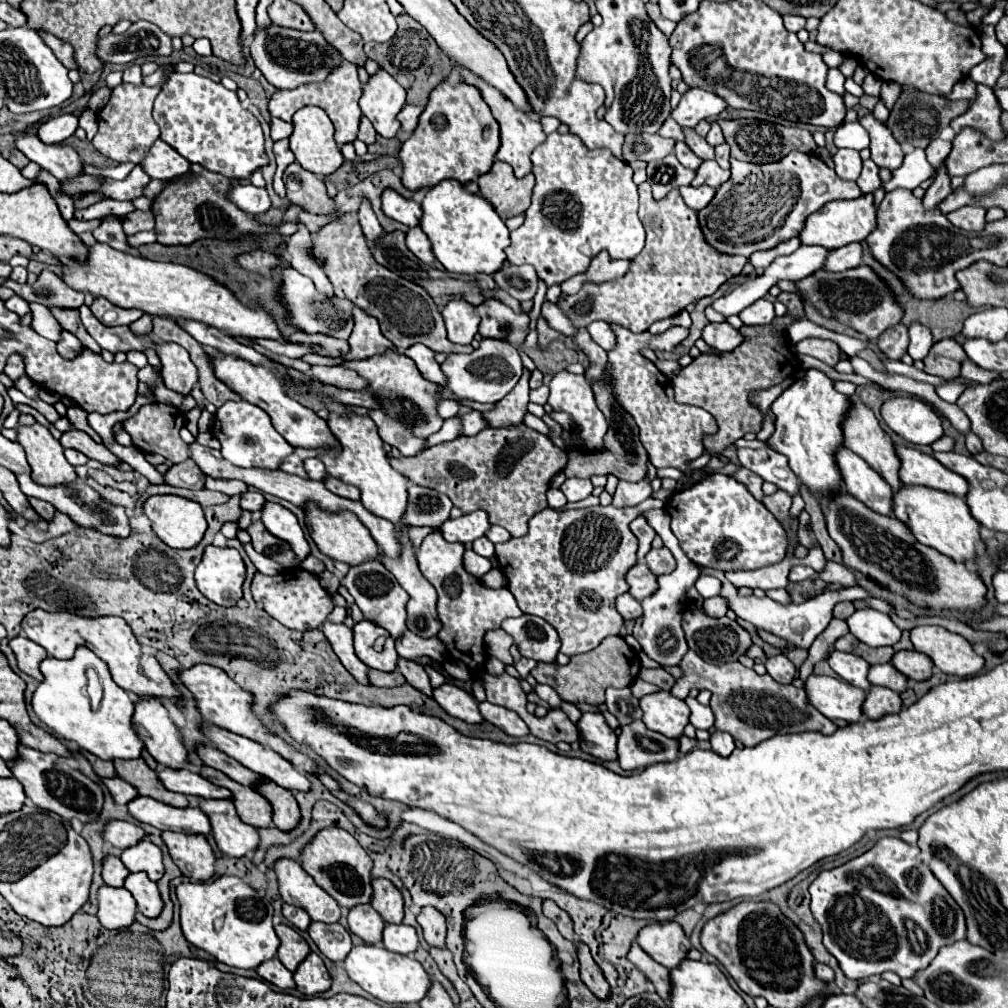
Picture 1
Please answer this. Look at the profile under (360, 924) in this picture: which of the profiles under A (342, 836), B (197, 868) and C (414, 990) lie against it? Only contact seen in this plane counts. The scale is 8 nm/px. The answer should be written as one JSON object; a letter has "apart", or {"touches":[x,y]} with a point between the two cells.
{"A":{"touches":[357,904]},"B":"apart","C":{"touches":[373,944]}}

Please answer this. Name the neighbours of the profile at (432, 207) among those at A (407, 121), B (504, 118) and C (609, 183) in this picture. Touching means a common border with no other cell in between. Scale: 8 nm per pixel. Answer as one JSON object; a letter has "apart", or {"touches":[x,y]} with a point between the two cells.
{"A":"apart","B":"apart","C":{"touches":[507,246]}}

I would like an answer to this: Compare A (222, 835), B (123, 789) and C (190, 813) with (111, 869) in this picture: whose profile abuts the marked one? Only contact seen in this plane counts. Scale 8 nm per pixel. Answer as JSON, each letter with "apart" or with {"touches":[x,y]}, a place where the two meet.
{"A":"apart","B":"apart","C":"apart"}

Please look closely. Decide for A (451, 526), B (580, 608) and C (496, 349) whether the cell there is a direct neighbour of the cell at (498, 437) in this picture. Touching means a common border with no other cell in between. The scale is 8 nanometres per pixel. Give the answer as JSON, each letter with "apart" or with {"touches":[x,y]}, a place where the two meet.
{"A":{"touches":[484,510]},"B":{"touches":[528,523]},"C":"apart"}

